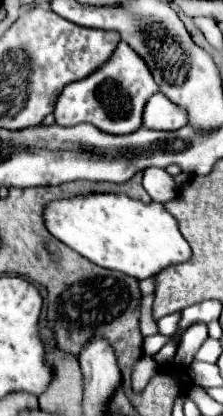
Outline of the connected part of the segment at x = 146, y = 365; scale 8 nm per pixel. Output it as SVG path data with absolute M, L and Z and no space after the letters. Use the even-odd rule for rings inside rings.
M142 356L134 365L131 374L131 386L135 392L142 391L150 379L157 373L157 364L150 356Z

